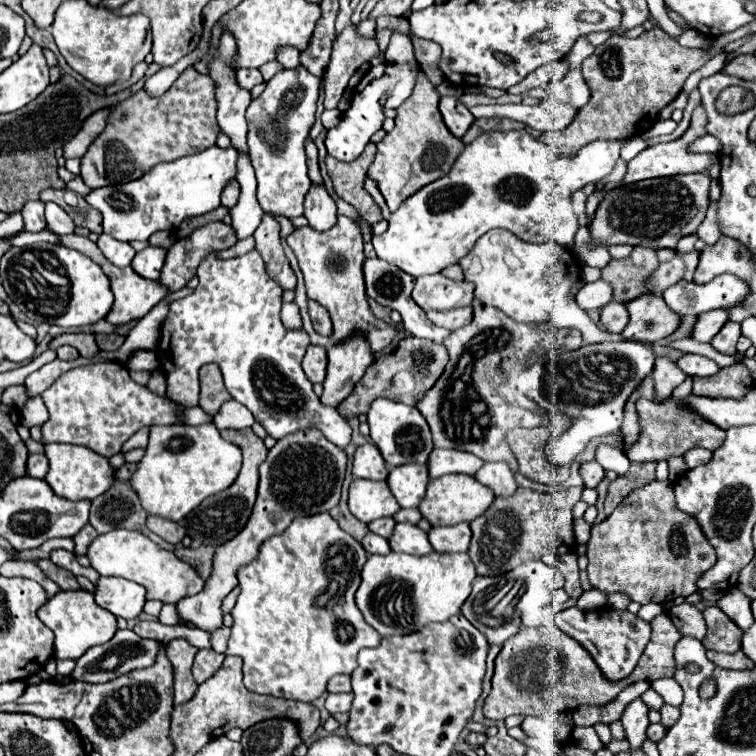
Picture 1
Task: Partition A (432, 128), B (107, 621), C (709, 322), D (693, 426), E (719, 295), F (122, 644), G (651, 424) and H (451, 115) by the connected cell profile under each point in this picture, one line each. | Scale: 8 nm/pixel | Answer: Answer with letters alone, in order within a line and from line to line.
A
B
C
D G
E
F
H

